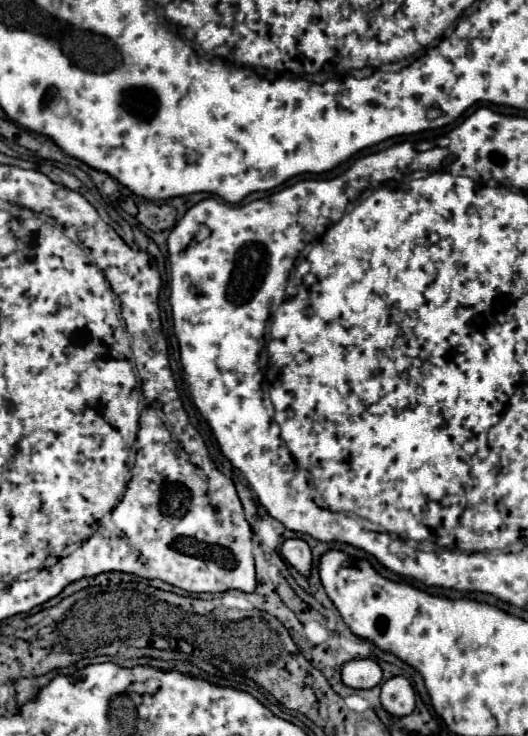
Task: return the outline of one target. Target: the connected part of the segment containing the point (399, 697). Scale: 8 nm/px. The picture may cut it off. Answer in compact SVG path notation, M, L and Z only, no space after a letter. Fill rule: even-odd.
M392 677L382 685L382 707L394 717L406 717L414 711L414 689L404 677Z

